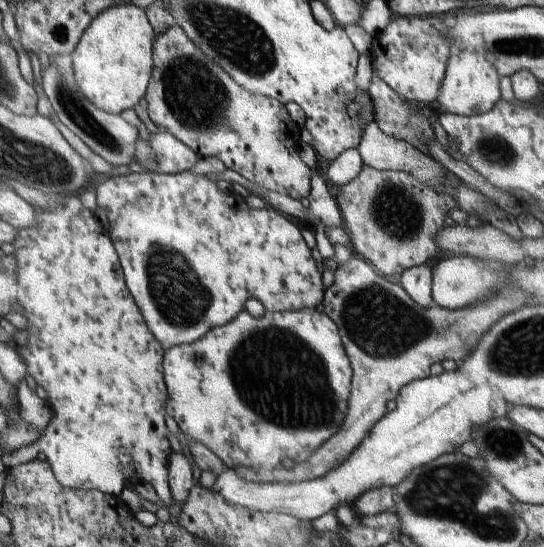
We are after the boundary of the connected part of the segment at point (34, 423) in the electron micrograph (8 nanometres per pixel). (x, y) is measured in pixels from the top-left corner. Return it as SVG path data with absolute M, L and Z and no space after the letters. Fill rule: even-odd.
M21 380L18 384L18 405L20 417L36 430L45 429L51 418L53 417L52 409L46 400L37 396L32 391L25 380Z

